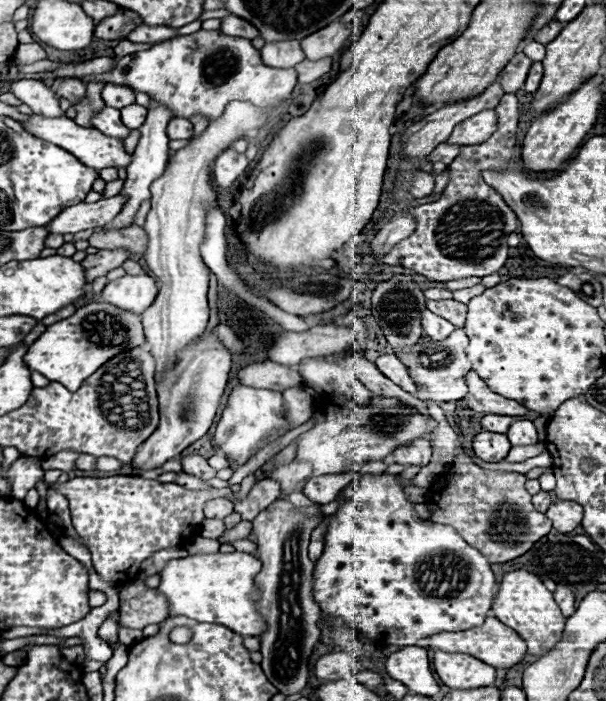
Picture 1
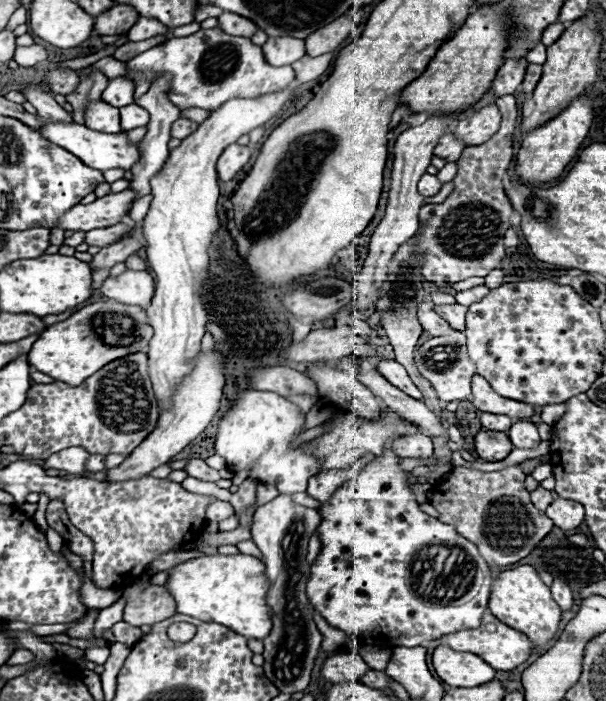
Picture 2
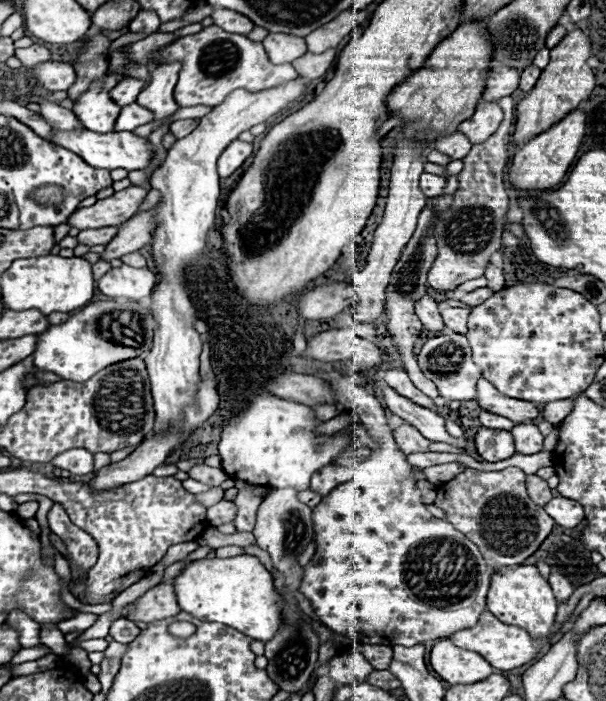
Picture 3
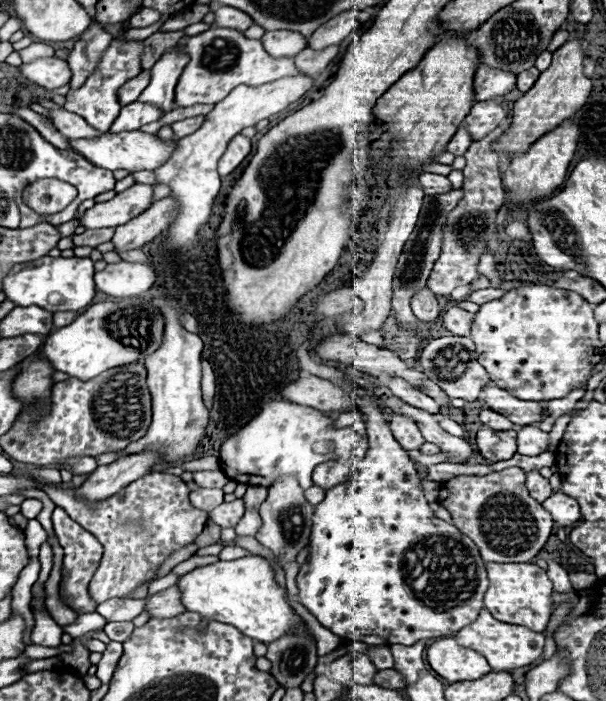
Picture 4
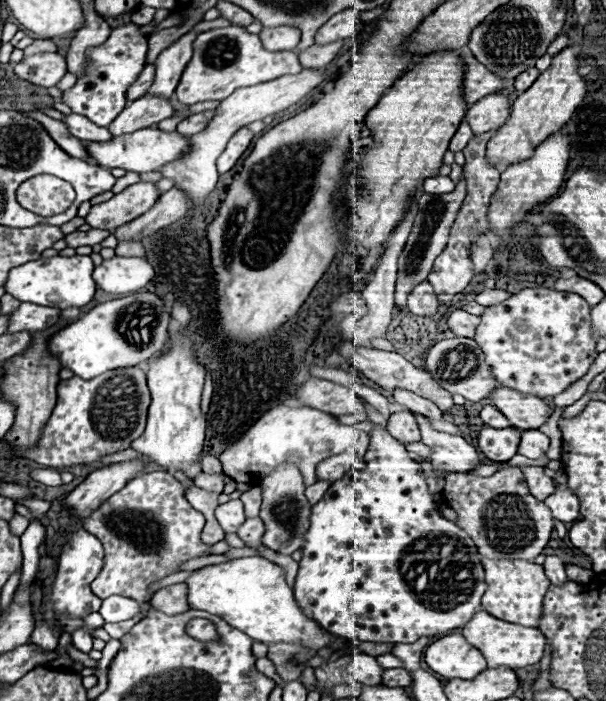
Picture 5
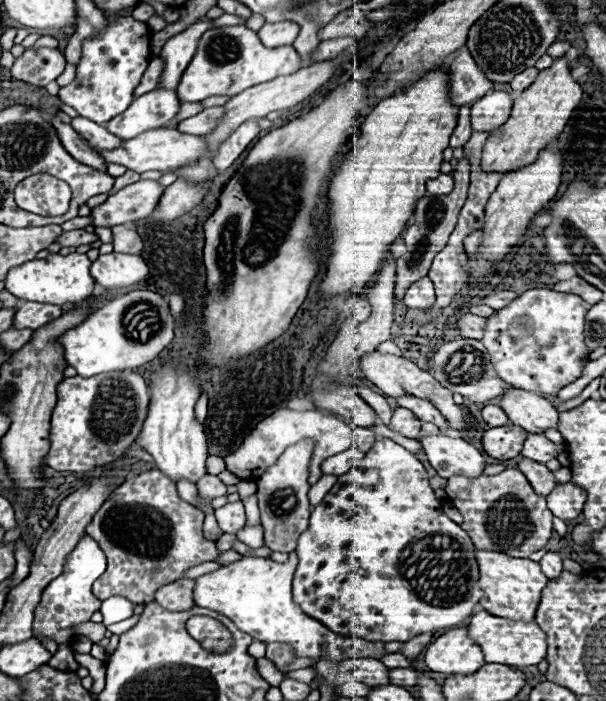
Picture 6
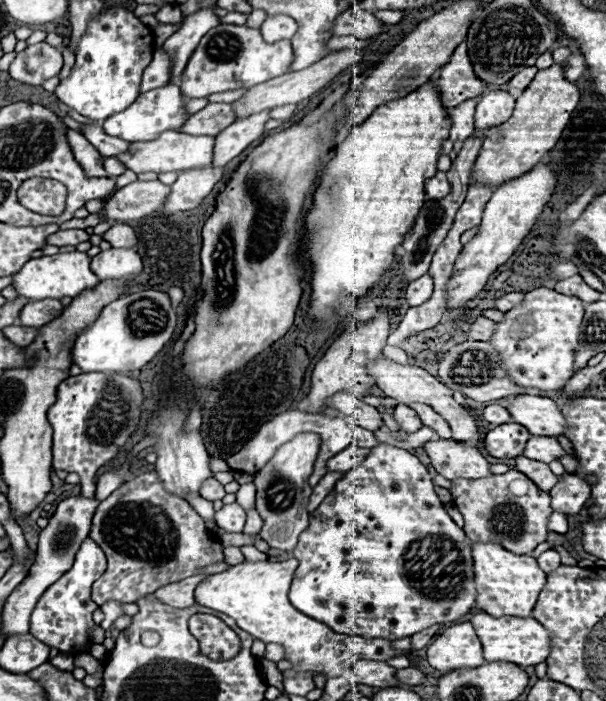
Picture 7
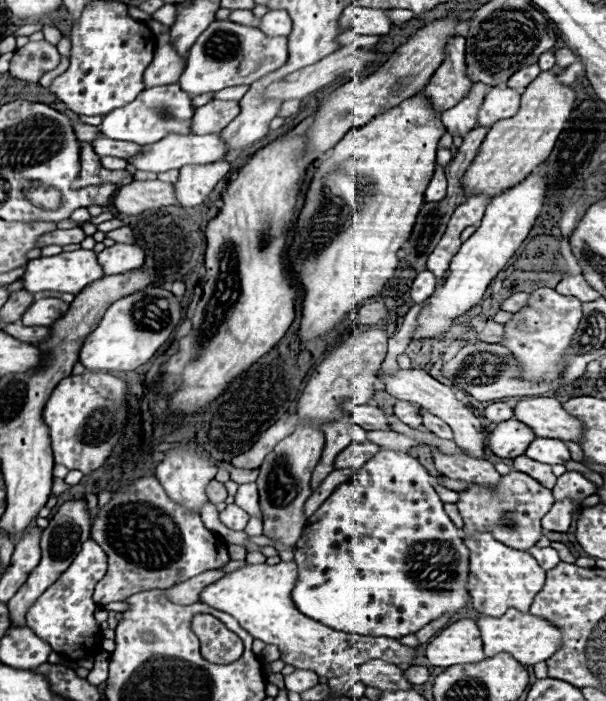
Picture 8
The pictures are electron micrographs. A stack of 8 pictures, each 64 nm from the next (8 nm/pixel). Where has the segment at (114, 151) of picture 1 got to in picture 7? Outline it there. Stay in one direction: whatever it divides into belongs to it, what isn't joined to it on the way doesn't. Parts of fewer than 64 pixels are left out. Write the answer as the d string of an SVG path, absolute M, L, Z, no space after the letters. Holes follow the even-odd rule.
M166 130L158 134L154 140L146 142L132 142L132 150L128 154L116 154L116 158L126 164L126 168L140 172L174 172L174 170L188 170L188 168L202 168L212 162L214 152L214 136L190 136L176 130Z

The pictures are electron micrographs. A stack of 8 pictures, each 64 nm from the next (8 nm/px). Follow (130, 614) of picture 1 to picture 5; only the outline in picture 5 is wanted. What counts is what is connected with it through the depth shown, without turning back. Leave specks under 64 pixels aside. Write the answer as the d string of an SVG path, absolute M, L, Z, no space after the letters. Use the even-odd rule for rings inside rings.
M174 584L174 586L168 586L168 588L162 588L158 590L152 600L148 602L148 606L168 614L168 616L176 616L176 614L182 614L188 608L188 602L186 602L186 596L188 596L188 588L182 584Z

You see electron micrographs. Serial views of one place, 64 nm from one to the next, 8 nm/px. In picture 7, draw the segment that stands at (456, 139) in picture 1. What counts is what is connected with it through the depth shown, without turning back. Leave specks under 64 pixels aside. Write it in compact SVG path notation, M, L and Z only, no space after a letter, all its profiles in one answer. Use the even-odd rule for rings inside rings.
M490 90L480 96L474 112L476 130L488 130L506 122L514 110L516 98L512 98L506 90Z

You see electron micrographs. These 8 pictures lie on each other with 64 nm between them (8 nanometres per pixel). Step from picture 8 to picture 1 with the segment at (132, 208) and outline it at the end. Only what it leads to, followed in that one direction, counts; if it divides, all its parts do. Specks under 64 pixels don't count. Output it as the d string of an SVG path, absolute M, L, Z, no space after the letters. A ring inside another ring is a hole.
M112 196L102 198L98 202L80 202L76 206L68 206L68 210L62 210L50 224L50 234L76 234L88 228L102 228L108 224L124 206L124 196Z

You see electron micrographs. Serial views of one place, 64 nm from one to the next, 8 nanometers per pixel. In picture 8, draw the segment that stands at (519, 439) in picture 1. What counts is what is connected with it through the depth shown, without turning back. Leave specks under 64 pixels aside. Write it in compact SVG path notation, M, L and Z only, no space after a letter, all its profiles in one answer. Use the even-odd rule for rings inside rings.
M534 438L526 450L526 456L544 464L564 464L570 460L566 444L556 438Z

